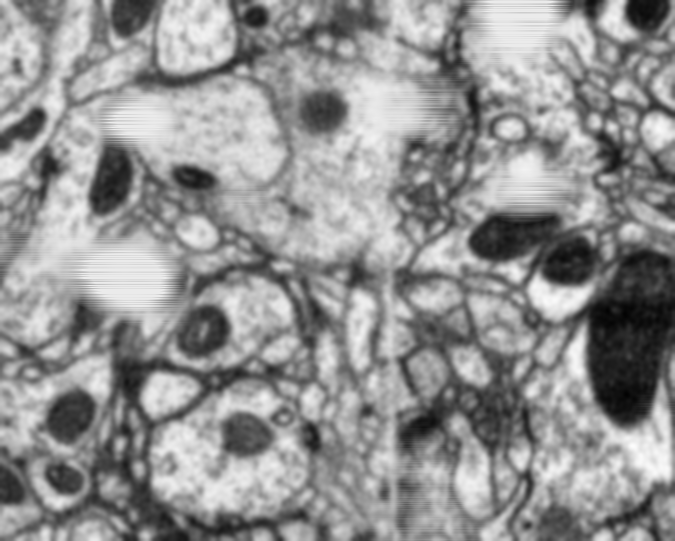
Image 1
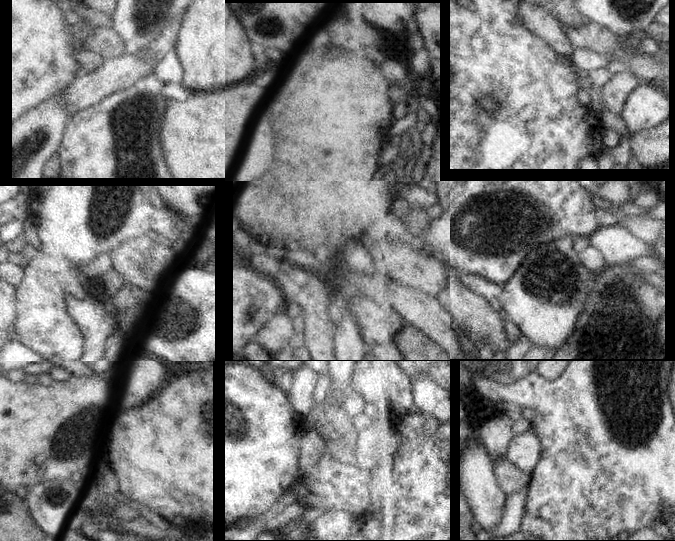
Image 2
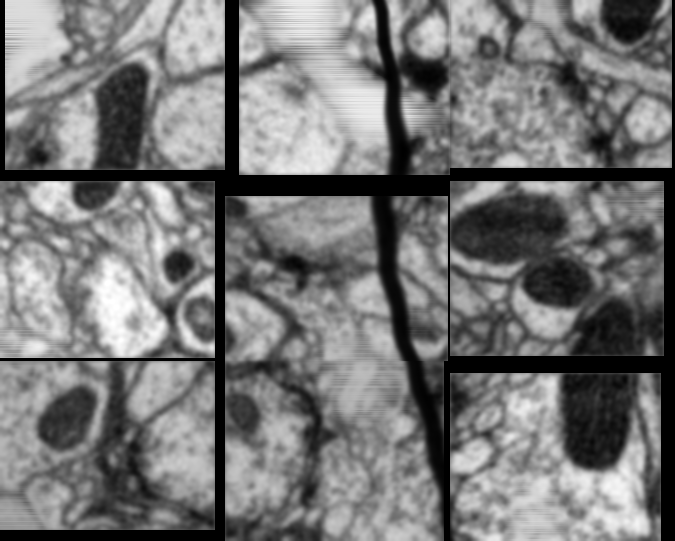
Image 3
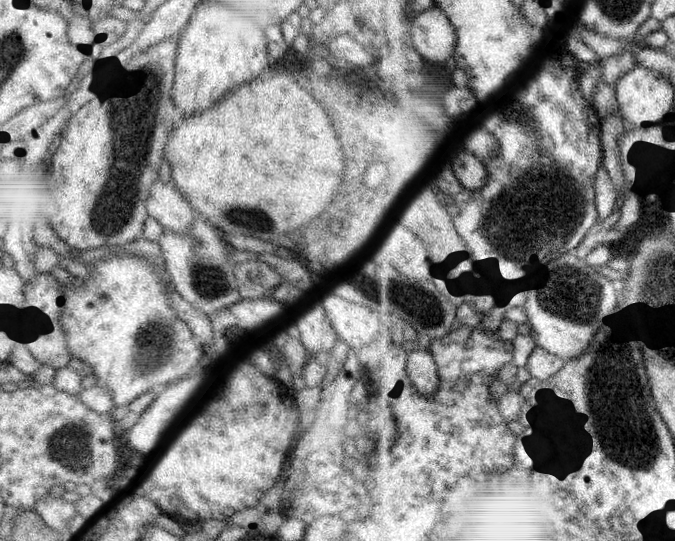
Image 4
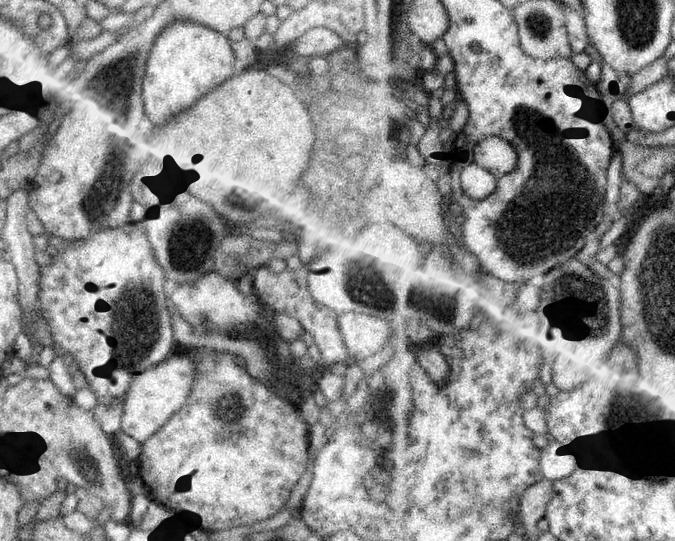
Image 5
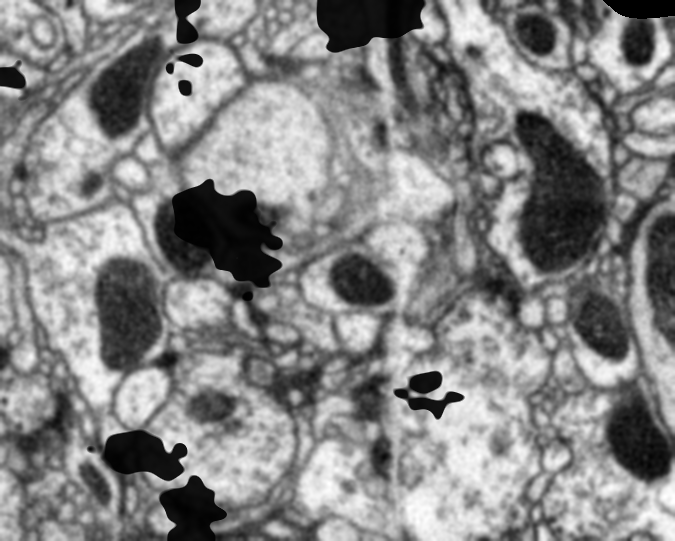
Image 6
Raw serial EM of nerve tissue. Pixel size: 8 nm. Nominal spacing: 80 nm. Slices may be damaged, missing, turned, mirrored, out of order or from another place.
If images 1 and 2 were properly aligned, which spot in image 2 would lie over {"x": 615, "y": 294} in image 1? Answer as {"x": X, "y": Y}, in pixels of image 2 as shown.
{"x": 595, "y": 312}

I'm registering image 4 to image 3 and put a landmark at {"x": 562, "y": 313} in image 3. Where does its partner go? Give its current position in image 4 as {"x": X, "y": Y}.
{"x": 568, "y": 321}

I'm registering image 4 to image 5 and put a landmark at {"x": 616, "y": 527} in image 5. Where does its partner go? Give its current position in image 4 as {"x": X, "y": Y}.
{"x": 610, "y": 522}

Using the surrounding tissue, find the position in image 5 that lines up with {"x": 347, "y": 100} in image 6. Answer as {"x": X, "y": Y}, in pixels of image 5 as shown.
{"x": 341, "y": 94}

